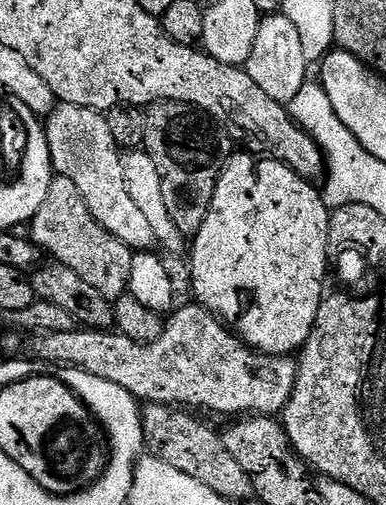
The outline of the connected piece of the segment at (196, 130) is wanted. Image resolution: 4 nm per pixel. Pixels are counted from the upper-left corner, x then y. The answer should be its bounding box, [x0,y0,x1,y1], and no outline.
[143,102,234,236]

